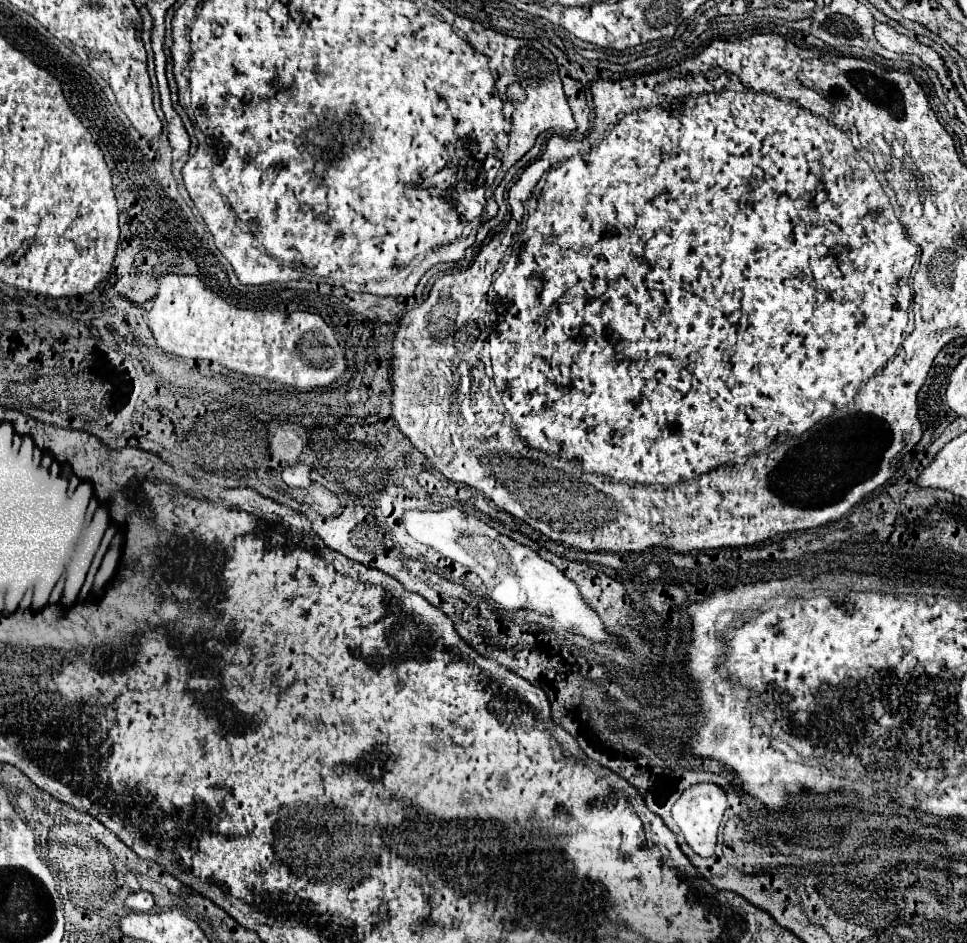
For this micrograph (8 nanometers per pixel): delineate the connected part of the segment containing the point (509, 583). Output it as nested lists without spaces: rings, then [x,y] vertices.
[[[456,507],[434,513],[412,511],[404,513],[404,527],[412,537],[416,537],[416,541],[432,545],[444,557],[450,557],[452,561],[458,561],[476,571],[484,585],[494,593],[494,599],[502,609],[516,611],[528,607],[542,615],[554,617],[562,627],[588,639],[612,643],[612,637],[606,633],[600,617],[586,605],[586,601],[582,601],[578,587],[570,583],[564,573],[560,573],[550,561],[538,557],[538,553],[534,553],[530,547],[524,547],[506,535],[498,535],[492,527],[474,515],[466,515]]]

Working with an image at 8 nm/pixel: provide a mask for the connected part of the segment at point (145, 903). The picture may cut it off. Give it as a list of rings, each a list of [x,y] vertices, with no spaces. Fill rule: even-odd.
[[[138,891],[138,893],[130,893],[126,899],[126,907],[130,911],[150,911],[154,907],[154,897],[148,891]]]

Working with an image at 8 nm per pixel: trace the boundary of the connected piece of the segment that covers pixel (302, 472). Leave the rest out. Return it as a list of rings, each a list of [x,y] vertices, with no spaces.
[[[296,463],[296,465],[286,465],[280,473],[282,481],[288,487],[308,487],[310,481],[310,467],[304,463]]]

